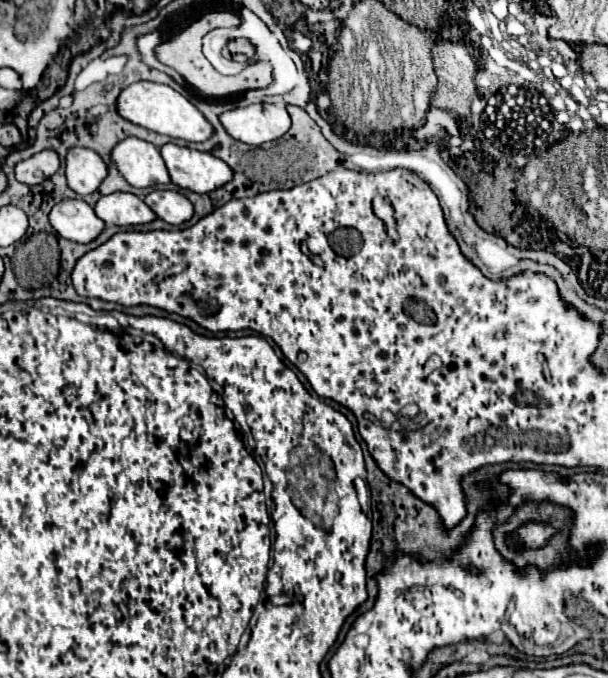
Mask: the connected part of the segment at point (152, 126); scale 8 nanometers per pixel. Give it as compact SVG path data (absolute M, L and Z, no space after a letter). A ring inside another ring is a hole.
M136 82L126 90L122 90L122 94L118 96L116 108L120 116L124 116L126 120L172 138L180 138L186 142L204 142L214 136L214 128L212 124L208 124L204 114L188 98L184 98L180 92L176 92L166 84Z

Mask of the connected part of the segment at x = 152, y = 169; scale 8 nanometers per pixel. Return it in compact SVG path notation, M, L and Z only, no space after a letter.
M126 138L112 150L112 160L118 166L120 174L134 188L170 184L170 176L160 150L146 140Z

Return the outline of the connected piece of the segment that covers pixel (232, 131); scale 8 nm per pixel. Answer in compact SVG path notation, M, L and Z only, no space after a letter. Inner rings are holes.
M250 104L224 112L220 120L232 138L250 146L274 142L292 126L284 104Z

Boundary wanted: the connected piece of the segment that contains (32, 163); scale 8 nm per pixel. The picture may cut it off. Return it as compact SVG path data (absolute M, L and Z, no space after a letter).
M42 150L28 160L16 164L14 174L18 182L24 184L42 184L60 168L60 158L54 150Z

